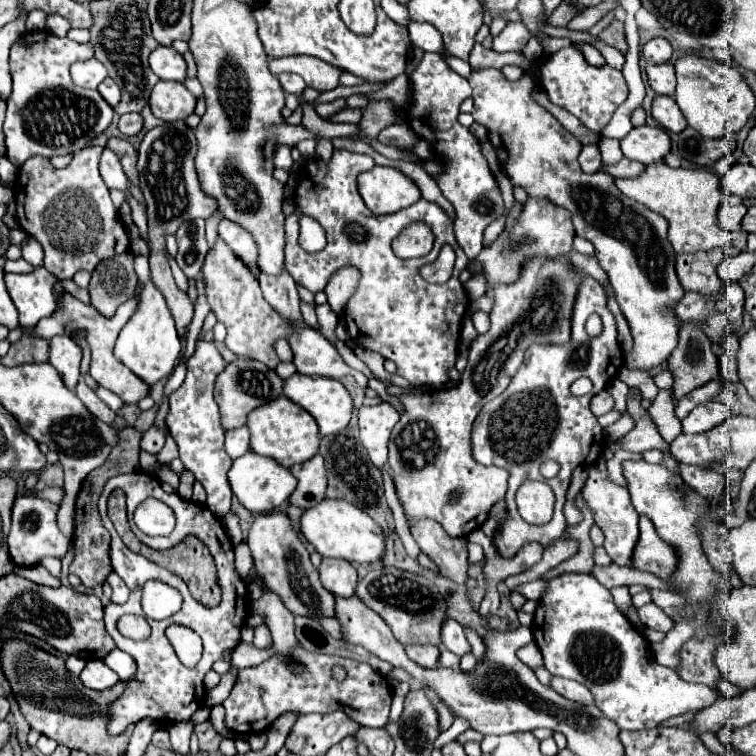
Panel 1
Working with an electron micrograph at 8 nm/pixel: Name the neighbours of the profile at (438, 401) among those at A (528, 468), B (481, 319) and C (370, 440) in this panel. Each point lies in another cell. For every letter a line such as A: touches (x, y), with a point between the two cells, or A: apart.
A: touches (510, 381)
B: touches (489, 326)
C: touches (388, 441)

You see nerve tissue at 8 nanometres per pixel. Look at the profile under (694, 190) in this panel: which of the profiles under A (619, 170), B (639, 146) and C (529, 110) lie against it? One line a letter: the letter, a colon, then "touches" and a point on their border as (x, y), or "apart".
A: touches (630, 177)
B: touches (653, 163)
C: touches (650, 210)

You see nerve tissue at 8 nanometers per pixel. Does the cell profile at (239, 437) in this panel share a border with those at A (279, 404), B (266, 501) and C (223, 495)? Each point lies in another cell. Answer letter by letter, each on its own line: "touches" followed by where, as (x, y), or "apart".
A: touches (249, 436)
B: touches (242, 454)
C: touches (225, 448)

